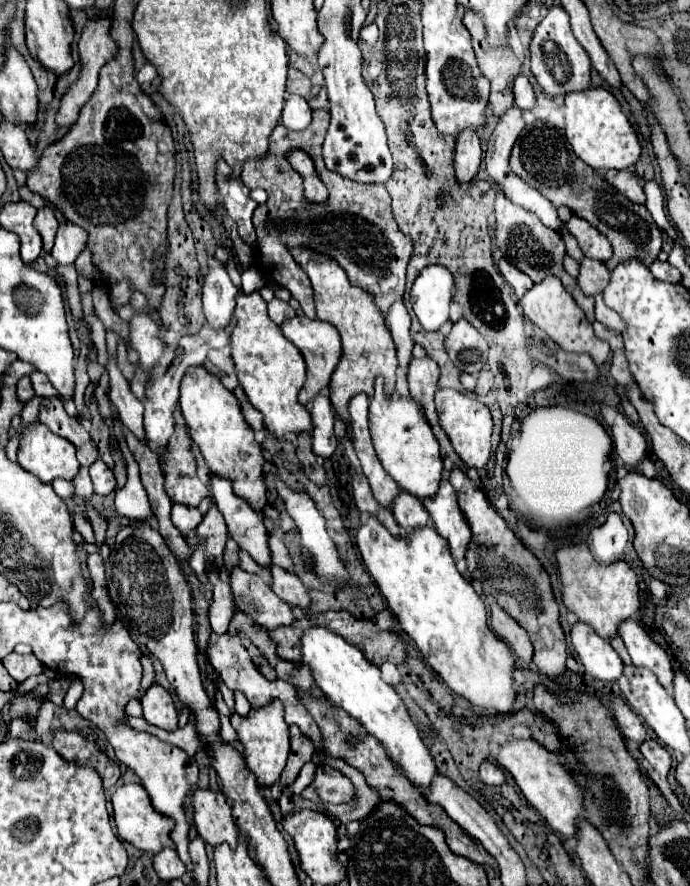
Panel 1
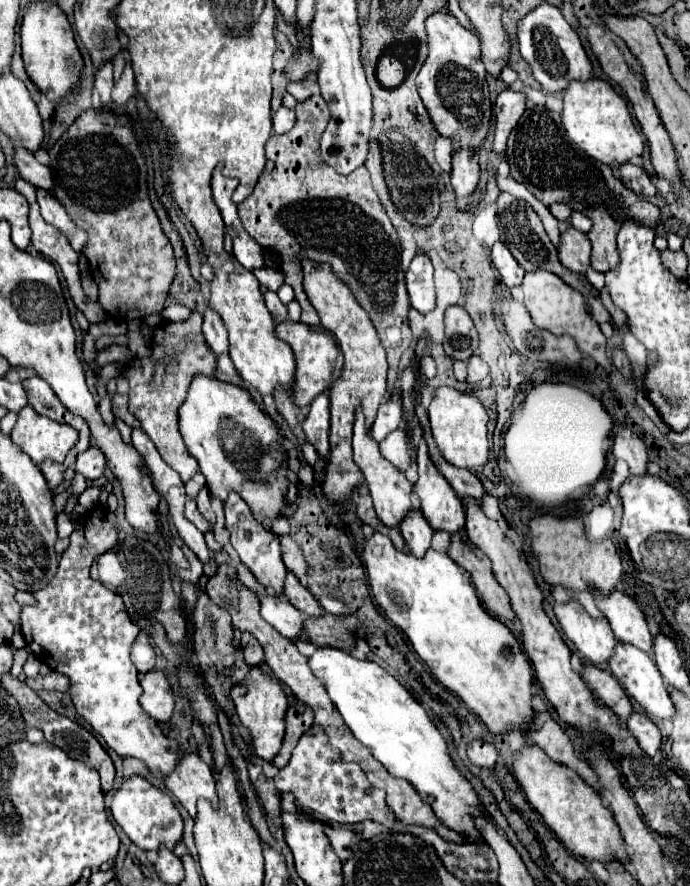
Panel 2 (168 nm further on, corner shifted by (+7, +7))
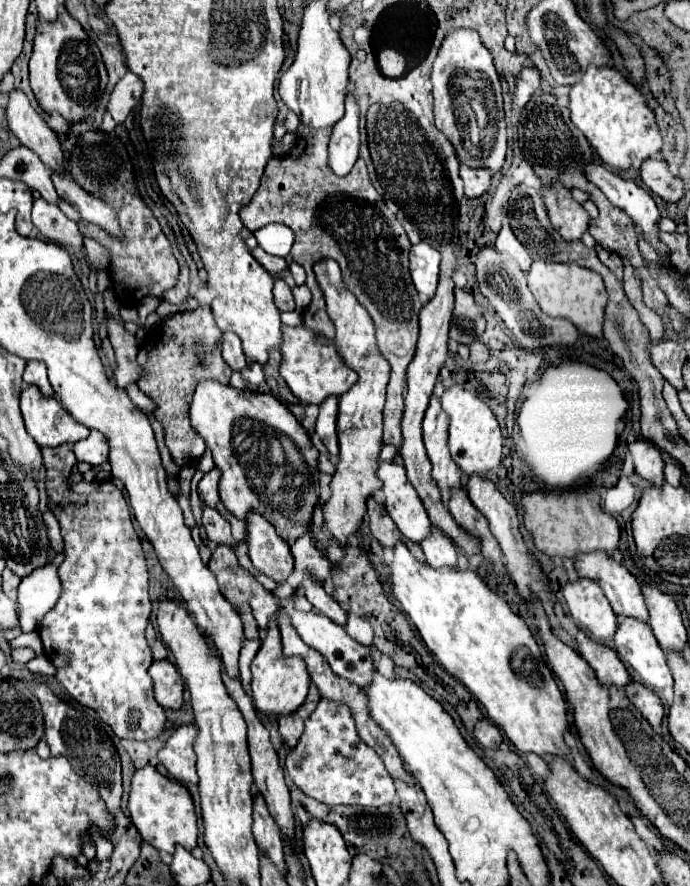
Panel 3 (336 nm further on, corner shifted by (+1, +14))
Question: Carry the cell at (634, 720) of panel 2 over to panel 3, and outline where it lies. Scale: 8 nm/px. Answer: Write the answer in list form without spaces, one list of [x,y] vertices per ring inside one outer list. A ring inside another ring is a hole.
[[[630,683],[626,689],[626,697],[632,701],[632,705],[642,713],[642,717],[652,725],[652,727],[660,727],[662,725],[662,717],[664,717],[664,707],[662,701],[658,699],[656,693],[652,693],[650,689],[646,689],[640,683]]]

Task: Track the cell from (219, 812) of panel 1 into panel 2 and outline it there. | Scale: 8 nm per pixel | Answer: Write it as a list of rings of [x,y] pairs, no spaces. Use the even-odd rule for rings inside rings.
[[[184,752],[164,784],[192,818],[196,816],[198,798],[210,798],[210,802],[216,798],[214,772],[196,752]]]

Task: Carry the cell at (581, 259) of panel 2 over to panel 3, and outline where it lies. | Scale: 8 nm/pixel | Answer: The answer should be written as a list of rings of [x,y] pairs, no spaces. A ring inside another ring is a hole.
[[[554,185],[550,189],[542,189],[542,199],[552,227],[566,241],[580,241],[590,227],[590,215],[572,199],[570,191],[562,185]]]

